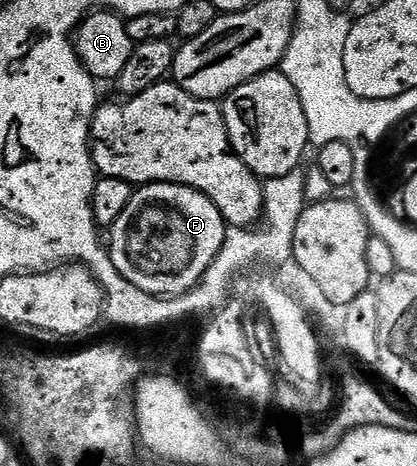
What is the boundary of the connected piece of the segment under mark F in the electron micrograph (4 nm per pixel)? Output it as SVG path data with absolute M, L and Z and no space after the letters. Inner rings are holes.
M150 181L148 185L134 188L127 207L123 207L123 215L119 215L119 219L115 219L115 223L108 230L109 258L115 263L119 275L135 283L135 287L156 297L180 297L194 289L211 267L223 245L226 228L221 212L217 210L215 203L211 203L211 199L207 199L207 195L186 185Z

